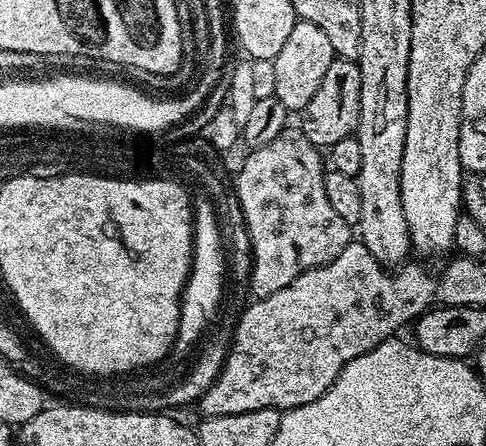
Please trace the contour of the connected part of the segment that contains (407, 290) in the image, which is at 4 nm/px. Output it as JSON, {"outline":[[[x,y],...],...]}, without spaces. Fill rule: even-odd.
{"outline":[[[352,240],[326,266],[307,270],[281,292],[252,301],[239,317],[219,379],[197,403],[202,417],[217,418],[269,409],[286,412],[320,398],[335,383],[345,364],[398,335],[406,322],[414,323],[436,305],[438,280],[425,267],[411,265],[404,265],[395,273],[388,272],[363,247],[362,241]]]}

